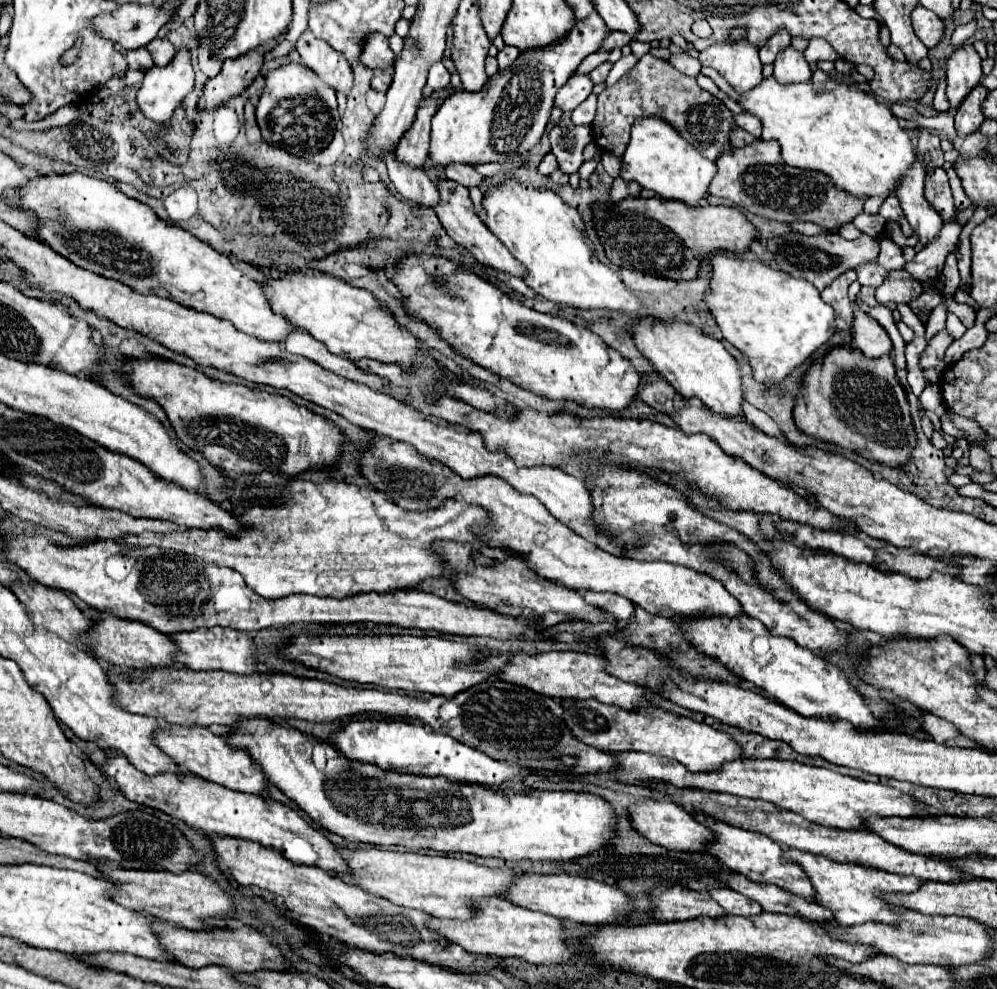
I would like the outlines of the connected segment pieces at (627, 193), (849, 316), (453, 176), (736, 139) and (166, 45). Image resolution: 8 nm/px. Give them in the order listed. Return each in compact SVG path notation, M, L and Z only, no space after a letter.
M617 177L613 181L613 187L611 187L611 201L613 203L619 203L625 197L637 197L639 191L641 191L639 183L625 183L621 177Z
M847 271L841 277L837 277L825 291L821 291L821 299L829 303L839 317L843 317L847 323L853 323L853 309L847 297L849 285L857 279L855 271Z
M453 163L449 167L445 167L445 175L447 179L455 181L455 183L461 183L465 185L467 189L469 187L481 187L485 183L485 177L479 175L471 165L459 165L459 163Z
M735 129L733 133L731 133L731 145L735 145L735 147L743 147L743 145L749 145L749 143L753 143L753 141L757 141L751 133L747 133L747 131L743 131L743 129Z
M159 37L155 41L151 41L151 45L147 45L147 51L151 53L155 65L159 65L159 67L169 65L177 53L175 47L167 39L159 39Z

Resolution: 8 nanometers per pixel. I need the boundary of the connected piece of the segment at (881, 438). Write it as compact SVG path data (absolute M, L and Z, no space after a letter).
M837 347L831 349L821 363L809 367L803 385L793 417L795 425L805 435L855 451L887 467L903 467L911 461L911 451L917 445L917 431L911 421L905 389L889 357L873 361L863 357L859 349Z

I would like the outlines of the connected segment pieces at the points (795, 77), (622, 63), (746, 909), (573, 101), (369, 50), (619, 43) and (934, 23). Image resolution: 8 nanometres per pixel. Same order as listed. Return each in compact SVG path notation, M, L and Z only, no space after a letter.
M787 47L783 53L779 53L779 57L775 59L773 67L775 67L773 77L781 85L811 81L811 67L807 65L803 53L793 51L791 47Z
M627 55L627 57L621 57L617 63L613 63L613 69L609 71L609 75L607 75L607 79L605 79L605 83L607 83L607 87L613 87L633 65L637 63L637 59L633 57L633 55Z
M717 889L711 891L711 897L723 905L723 909L729 915L739 915L739 917L755 917L759 913L763 913L763 907L751 899L747 899L745 895L731 891L731 889Z
M573 75L555 95L555 107L571 113L575 107L579 107L589 95L591 95L593 83L587 75Z
M373 33L361 53L361 63L373 71L387 71L395 65L395 53L389 47L389 41L381 33Z
M611 31L611 33L605 37L605 41L603 41L601 49L615 49L615 47L623 47L623 45L627 45L629 41L631 41L631 37L629 37L629 35L625 35L625 33L621 33L621 31Z
M917 5L911 11L911 23L913 23L913 29L915 29L917 37L925 43L925 47L933 49L941 41L945 25L935 13L927 11L923 5Z

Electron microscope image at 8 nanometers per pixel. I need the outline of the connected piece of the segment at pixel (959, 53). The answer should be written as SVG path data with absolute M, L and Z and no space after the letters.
M971 45L953 51L947 59L947 99L951 111L959 109L963 99L979 85L981 77L981 59Z

